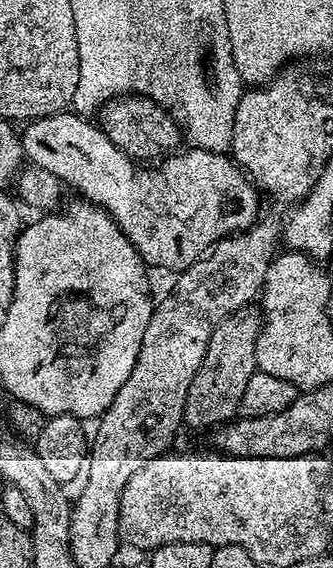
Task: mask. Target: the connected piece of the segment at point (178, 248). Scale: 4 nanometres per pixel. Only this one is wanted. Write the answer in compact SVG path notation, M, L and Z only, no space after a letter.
M62 112L59 114L52 114L51 116L43 116L42 118L35 118L32 122L24 123L23 129L20 131L21 147L25 153L26 159L32 165L39 168L47 168L47 172L51 172L51 176L55 176L66 187L69 186L73 190L78 190L80 197L86 202L93 202L96 206L103 207L110 216L117 222L117 226L127 236L127 240L131 240L131 244L136 248L137 254L141 257L142 262L146 267L153 268L158 266L161 270L173 270L172 272L180 272L186 270L191 264L195 264L208 254L209 249L217 243L223 241L225 238L230 238L232 234L239 234L242 230L248 230L254 222L258 221L259 214L257 209L260 208L261 202L259 191L253 185L253 179L233 161L228 153L216 154L210 150L199 150L196 148L189 148L186 154L182 152L174 152L164 160L158 161L156 164L138 164L134 159L129 158L123 153L120 148L112 142L106 135L105 131L101 129L100 125L93 126L88 117L82 116L76 112Z

